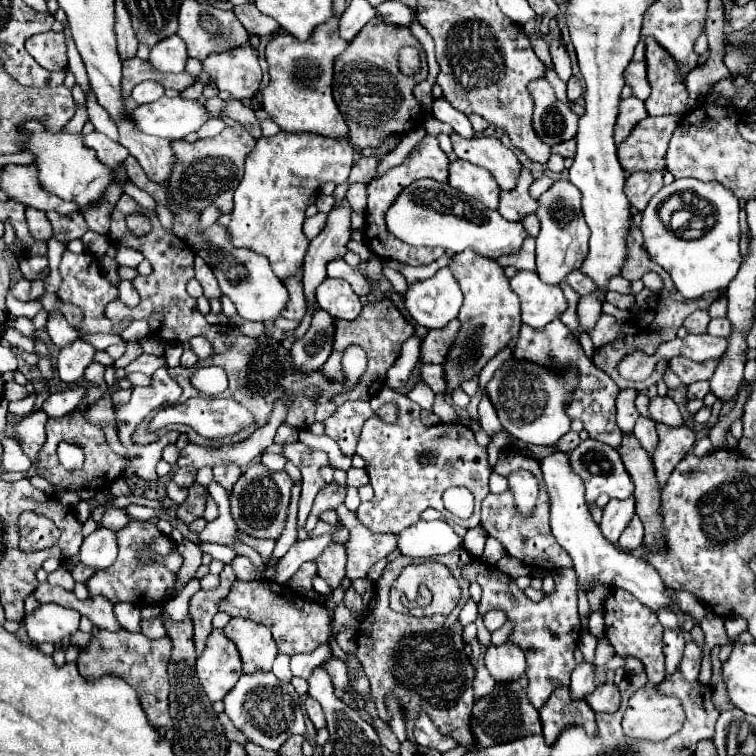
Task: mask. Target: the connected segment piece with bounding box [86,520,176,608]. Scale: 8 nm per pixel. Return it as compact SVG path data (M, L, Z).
M132 520L126 528L118 530L116 538L118 538L118 548L120 548L118 560L110 568L106 568L102 572L96 572L86 582L86 588L88 588L90 596L106 596L112 604L116 604L116 602L130 602L130 604L136 604L138 608L152 606L156 602L166 600L170 590L172 590L172 586L174 586L174 580L176 580L174 574L164 564L142 562L140 554L142 552L148 552L148 554L168 554L174 548L174 542L168 536L164 536L156 528L156 524L140 522L140 520Z

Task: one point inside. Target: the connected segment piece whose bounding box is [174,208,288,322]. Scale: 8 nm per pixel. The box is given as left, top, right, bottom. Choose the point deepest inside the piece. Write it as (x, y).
(246, 278)

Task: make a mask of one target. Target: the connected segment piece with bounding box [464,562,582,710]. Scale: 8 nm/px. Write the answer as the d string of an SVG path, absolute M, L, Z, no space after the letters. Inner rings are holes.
M472 562L464 568L464 578L468 582L478 582L482 586L482 597L478 604L478 613L484 616L489 610L502 610L508 616L508 622L514 624L508 642L520 646L526 654L526 676L528 676L528 700L530 704L540 710L552 692L560 686L570 686L570 674L576 666L574 650L580 638L580 620L578 620L578 588L574 580L574 568L558 568L552 570L550 576L554 578L556 592L546 596L542 602L532 602L504 572L496 572L484 562Z

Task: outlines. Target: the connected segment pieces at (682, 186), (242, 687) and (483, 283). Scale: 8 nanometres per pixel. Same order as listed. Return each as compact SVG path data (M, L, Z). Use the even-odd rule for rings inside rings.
M696 178L675 179L672 184L664 186L660 192L656 192L650 198L650 202L648 202L648 206L642 214L642 222L640 222L640 230L642 230L642 236L644 236L644 250L646 250L646 254L652 262L660 264L672 276L676 290L684 298L698 298L698 296L704 296L706 292L726 290L730 280L736 276L736 272L742 264L742 258L740 258L740 252L738 252L738 242L740 242L738 212L740 212L740 204L738 204L736 196L732 196L732 192L728 192L718 182L702 182L702 180L696 180ZM686 190L692 190L700 198L706 198L714 206L714 214L716 214L714 228L708 230L698 240L676 238L670 230L666 230L666 226L658 218L658 206L670 194L686 192Z
M272 672L242 674L236 686L224 696L224 712L236 730L240 730L250 742L262 746L264 750L278 750L290 736L306 732L298 692L290 682L286 684L278 680Z
M466 250L462 254L454 254L454 258L450 260L450 270L460 284L460 290L464 294L464 304L458 314L460 330L454 342L450 344L446 362L442 364L446 380L446 392L444 392L446 398L450 398L458 388L462 388L462 382L476 378L480 370L486 366L486 362L494 358L502 348L506 348L522 326L518 296L510 290L504 270L494 260Z

